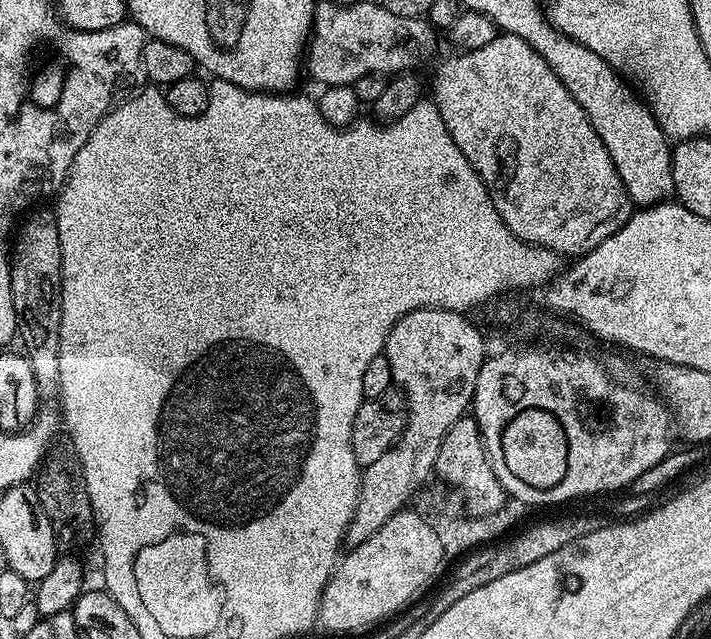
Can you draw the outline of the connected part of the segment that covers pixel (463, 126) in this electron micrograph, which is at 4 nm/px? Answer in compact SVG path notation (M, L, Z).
M497 34L494 42L489 42L486 46L478 46L476 50L452 55L456 56L442 61L437 66L436 77L433 78L432 84L430 80L430 96L432 92L431 99L435 103L438 114L442 114L442 122L446 122L446 130L450 130L450 138L454 138L458 150L466 154L466 162L470 162L478 178L482 178L494 202L494 210L498 210L498 218L502 218L502 222L506 222L509 230L518 238L522 238L522 242L549 248L551 252L559 252L564 258L579 258L594 250L594 246L606 242L606 238L613 236L632 217L634 205L626 194L626 186L622 186L622 178L618 178L618 170L614 170L614 162L610 162L610 154L602 138L598 138L594 126L590 126L582 106L574 102L570 90L562 86L558 74L554 74L554 70L550 70L550 66L546 66L541 56L526 42L522 42L522 38L507 34Z

